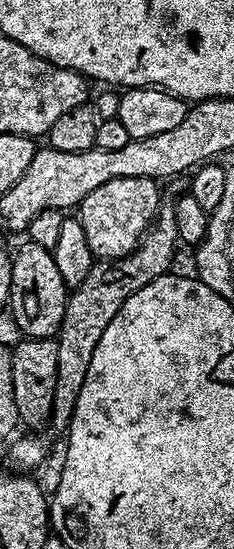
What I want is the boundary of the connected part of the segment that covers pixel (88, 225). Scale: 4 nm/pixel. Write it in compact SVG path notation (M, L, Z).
M127 176L114 178L86 194L78 206L78 219L93 253L100 255L101 252L111 258L123 258L132 251L137 239L136 231L144 215L154 211L158 204L156 184L157 181L150 176Z

